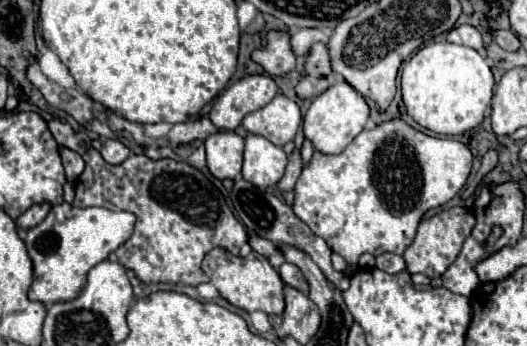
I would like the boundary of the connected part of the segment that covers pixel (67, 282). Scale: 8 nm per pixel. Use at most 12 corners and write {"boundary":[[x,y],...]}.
{"boundary":[[54,205],[24,239],[28,299],[76,299],[136,215]]}

